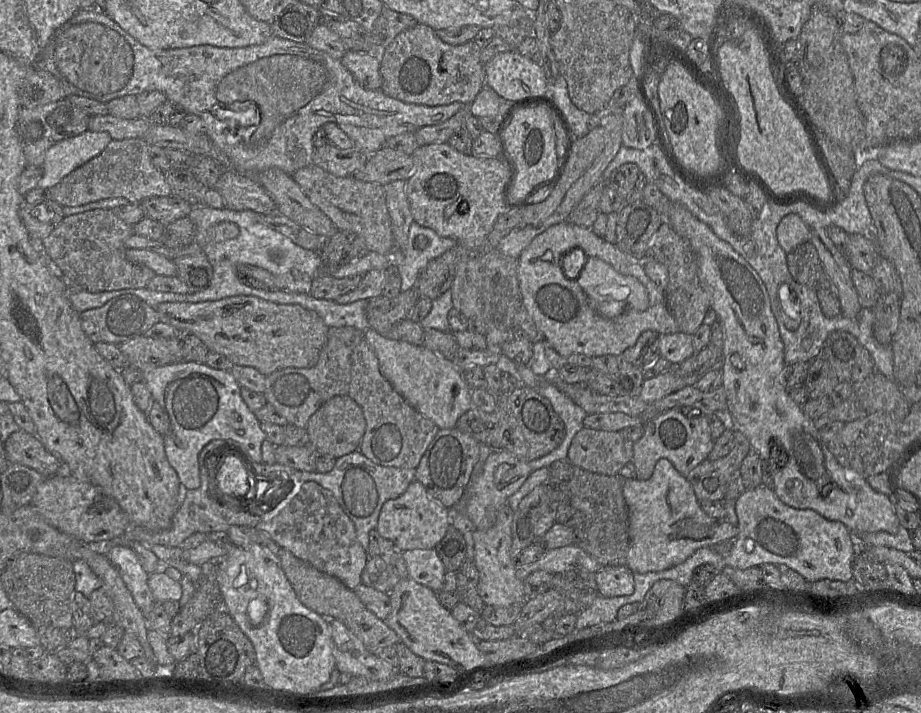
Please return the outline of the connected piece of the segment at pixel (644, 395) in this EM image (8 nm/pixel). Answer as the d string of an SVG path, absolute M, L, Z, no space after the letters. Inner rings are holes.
M668 370L656 377L645 379L638 397L646 403L653 403L685 386L694 386L699 378L695 372L680 376Z

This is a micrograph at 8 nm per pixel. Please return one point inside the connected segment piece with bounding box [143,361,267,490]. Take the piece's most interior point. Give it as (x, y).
(203, 404)

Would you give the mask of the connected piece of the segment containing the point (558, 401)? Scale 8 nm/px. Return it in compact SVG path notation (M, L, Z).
M544 382L537 388L539 394L548 399L565 424L566 434L562 443L544 457L527 462L531 471L548 467L555 461L568 459L568 450L574 436L584 427L583 420L588 415L568 396L562 393L556 385Z

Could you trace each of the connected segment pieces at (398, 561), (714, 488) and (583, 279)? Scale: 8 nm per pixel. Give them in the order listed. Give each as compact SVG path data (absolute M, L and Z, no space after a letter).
M390 551L368 557L361 574L361 584L389 594L402 580L408 578L403 552Z
M734 429L734 446L728 455L717 460L706 459L686 475L698 501L723 500L732 474L740 469L751 451L745 434Z
M587 257L585 264L581 271L579 272L579 275L576 278L577 283L580 285L580 287L585 292L586 296L594 306L594 308L600 313L600 311L595 306L595 302L598 299L604 300L608 299L611 301L616 301L619 304L620 312L622 313L622 309L625 306L625 308L631 308L637 311L645 311L649 306L649 296L646 288L644 285L635 277L633 276L627 276L623 275L619 272L617 272L610 264L606 263L605 261L601 260L598 257Z

